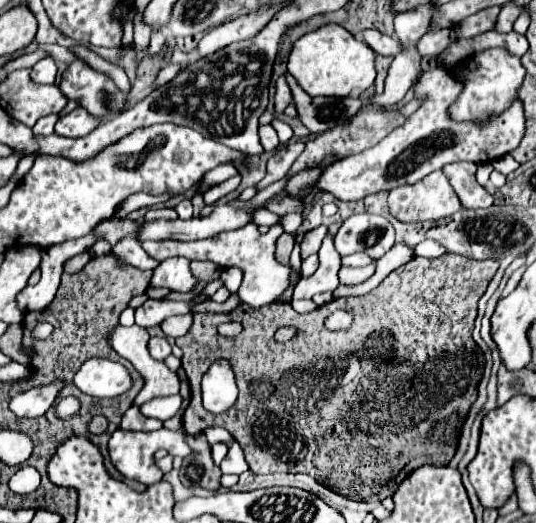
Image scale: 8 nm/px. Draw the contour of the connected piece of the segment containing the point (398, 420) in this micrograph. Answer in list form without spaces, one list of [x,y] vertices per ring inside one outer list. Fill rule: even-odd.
[[[445,254],[443,258],[413,258],[409,264],[393,270],[375,290],[371,290],[365,296],[349,296],[349,298],[337,298],[325,306],[319,306],[317,310],[309,312],[309,314],[297,314],[291,304],[287,302],[271,302],[267,306],[261,308],[251,308],[247,304],[239,304],[233,312],[229,314],[215,314],[215,312],[195,312],[193,314],[193,326],[191,330],[181,336],[177,340],[177,346],[183,348],[183,368],[187,372],[189,378],[189,386],[191,386],[191,402],[185,410],[183,416],[183,426],[189,434],[201,434],[205,428],[209,426],[221,426],[225,430],[229,430],[233,434],[233,438],[241,444],[243,452],[245,452],[245,460],[251,468],[253,474],[269,474],[269,472],[293,472],[293,474],[309,474],[313,476],[319,484],[327,486],[329,490],[347,496],[351,500],[361,500],[361,502],[381,502],[387,496],[393,496],[395,492],[395,484],[403,482],[403,478],[407,478],[407,474],[411,474],[415,468],[425,466],[425,464],[433,464],[433,466],[447,466],[449,460],[453,458],[455,450],[457,450],[457,440],[461,434],[461,426],[469,414],[471,404],[477,400],[477,386],[483,378],[483,368],[485,368],[485,356],[481,352],[481,348],[475,344],[473,340],[473,328],[475,328],[475,318],[477,318],[477,302],[479,298],[485,294],[491,278],[495,276],[499,268],[499,262],[495,260],[471,260],[465,258],[461,254]],[[335,310],[347,310],[353,314],[353,324],[347,330],[341,332],[331,332],[325,328],[325,318],[329,314],[333,314]],[[221,322],[241,322],[243,324],[243,332],[235,338],[223,338],[217,334],[217,326]],[[281,326],[295,326],[297,334],[293,340],[281,344],[277,342],[275,330]],[[215,360],[229,360],[233,372],[235,372],[235,380],[237,380],[237,388],[239,388],[239,398],[237,402],[223,414],[211,414],[205,412],[203,404],[201,404],[201,378],[207,372],[207,368],[215,362]]]

